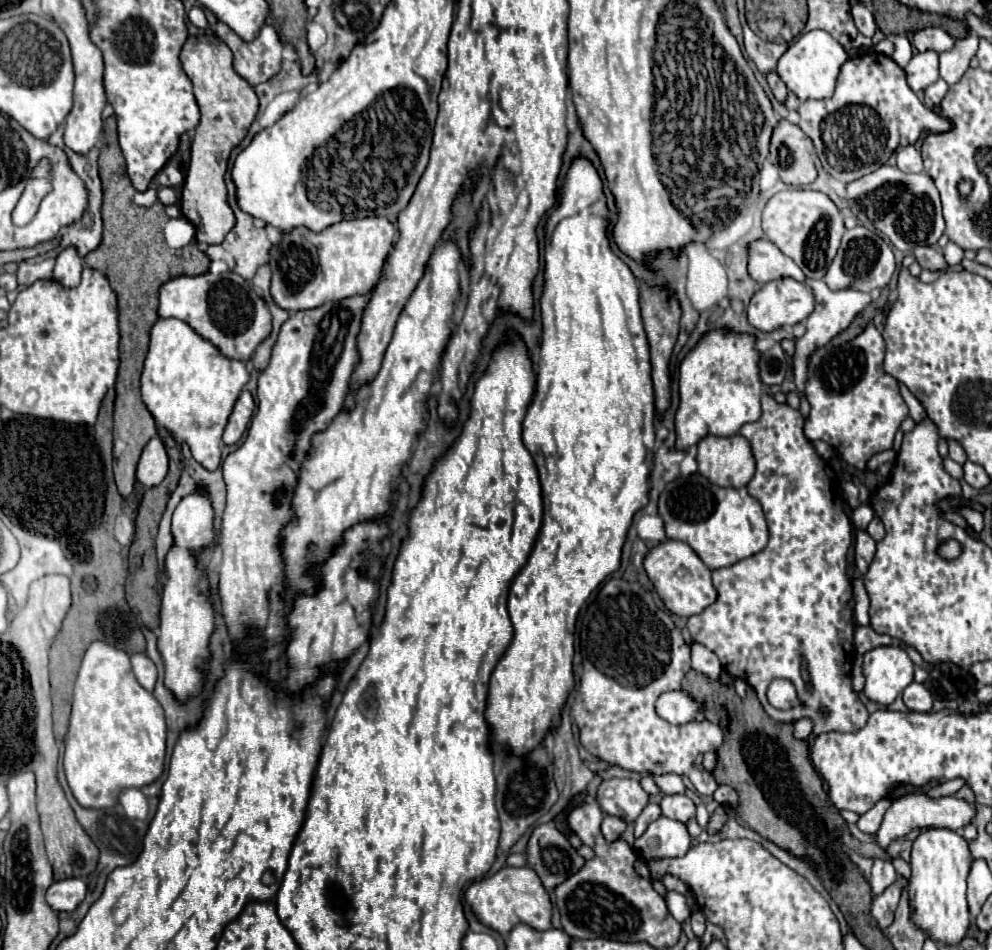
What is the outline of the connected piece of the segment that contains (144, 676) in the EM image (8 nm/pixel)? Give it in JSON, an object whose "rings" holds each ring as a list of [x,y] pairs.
{"rings":[[[142,652],[132,654],[130,656],[130,662],[132,662],[132,670],[134,670],[138,682],[148,692],[152,692],[154,690],[154,684],[156,684],[156,666],[154,666],[154,662],[146,654],[142,654]]]}

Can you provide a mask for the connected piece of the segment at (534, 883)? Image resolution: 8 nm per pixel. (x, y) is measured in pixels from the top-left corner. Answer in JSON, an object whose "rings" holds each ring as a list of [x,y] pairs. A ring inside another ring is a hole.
{"rings":[[[506,866],[498,870],[494,876],[488,876],[480,882],[470,884],[466,890],[466,900],[486,926],[500,934],[508,934],[516,924],[526,922],[536,930],[548,930],[552,926],[552,902],[548,890],[544,890],[544,884],[540,878],[536,878],[536,872],[528,866],[514,868]]]}

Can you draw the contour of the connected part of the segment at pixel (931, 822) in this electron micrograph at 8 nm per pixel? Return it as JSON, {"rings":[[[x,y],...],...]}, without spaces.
{"rings":[[[908,794],[892,802],[890,810],[886,812],[880,830],[876,832],[878,846],[886,848],[892,840],[906,836],[912,828],[950,828],[950,830],[960,830],[968,826],[976,816],[976,806],[968,804],[966,800],[946,796],[946,798],[930,798],[926,794]]]}

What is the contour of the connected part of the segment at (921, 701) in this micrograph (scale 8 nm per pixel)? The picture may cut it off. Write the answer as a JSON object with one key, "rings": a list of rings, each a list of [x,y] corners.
{"rings":[[[912,682],[904,690],[902,698],[904,698],[906,708],[912,710],[912,712],[932,712],[933,697],[924,684]]]}

